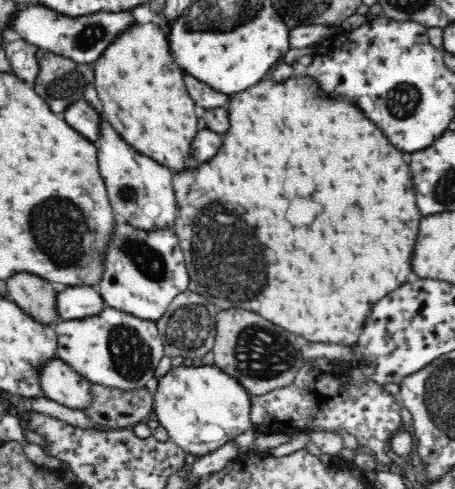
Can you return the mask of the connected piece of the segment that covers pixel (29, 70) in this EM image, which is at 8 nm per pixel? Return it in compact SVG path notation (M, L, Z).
M24 39L3 45L5 55L10 63L10 70L22 80L33 84L38 78L40 70L39 60L36 58L37 46Z

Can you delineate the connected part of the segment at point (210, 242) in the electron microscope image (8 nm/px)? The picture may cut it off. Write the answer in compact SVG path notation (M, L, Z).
M301 70L296 77L284 84L262 82L250 92L241 92L234 96L230 108L232 128L224 146L208 164L201 164L198 172L186 172L182 176L173 176L177 204L180 205L180 216L175 228L179 236L179 246L185 256L185 263L191 281L196 284L195 292L209 303L221 309L250 310L262 318L270 320L276 326L292 332L294 336L304 336L309 343L322 343L342 347L352 347L362 336L366 321L374 307L397 288L403 287L413 278L408 278L412 270L412 256L420 232L422 211L416 204L416 188L412 184L409 164L404 161L404 154L399 152L386 136L362 112L353 108L350 103L322 99L318 95L314 100L304 100L304 94L310 98L315 89L312 79L304 78Z

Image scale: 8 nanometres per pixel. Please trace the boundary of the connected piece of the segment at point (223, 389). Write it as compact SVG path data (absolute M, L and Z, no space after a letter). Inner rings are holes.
M213 365L171 369L160 379L153 416L166 427L169 439L195 457L216 452L252 428L250 395L237 380Z

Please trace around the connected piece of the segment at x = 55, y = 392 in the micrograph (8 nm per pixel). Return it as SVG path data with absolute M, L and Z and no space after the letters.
M54 359L46 364L41 380L44 394L49 399L72 410L94 412L92 384L62 359Z

